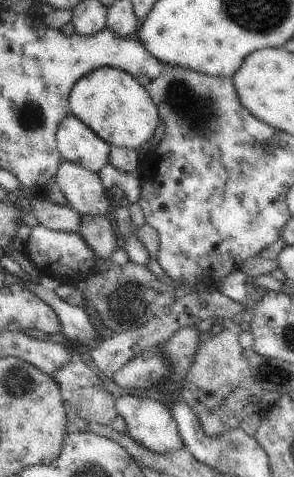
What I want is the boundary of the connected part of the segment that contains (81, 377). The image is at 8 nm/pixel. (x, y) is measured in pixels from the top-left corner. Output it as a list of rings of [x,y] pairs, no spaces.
[[[77,356],[67,362],[64,367],[57,368],[52,377],[60,385],[60,391],[65,395],[74,389],[103,387],[102,381],[96,376],[95,371],[81,362]]]

